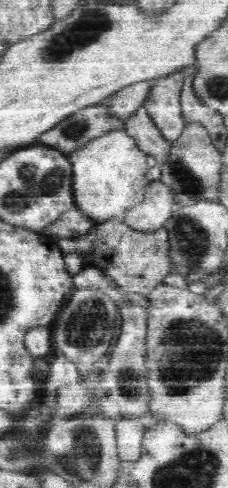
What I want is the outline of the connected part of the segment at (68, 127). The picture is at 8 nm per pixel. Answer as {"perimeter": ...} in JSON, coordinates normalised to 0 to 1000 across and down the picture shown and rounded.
{"perimeter":[[[447,205],[329,225],[162,281],[175,291],[193,291],[193,297],[303,316],[377,301],[434,279],[500,266],[544,268],[566,242],[509,236],[482,207]]]}

